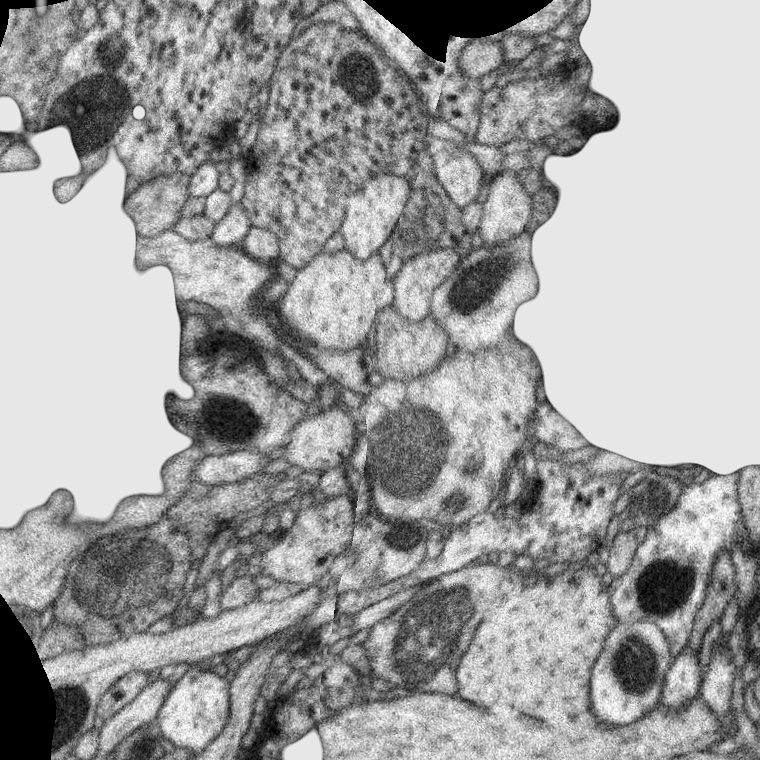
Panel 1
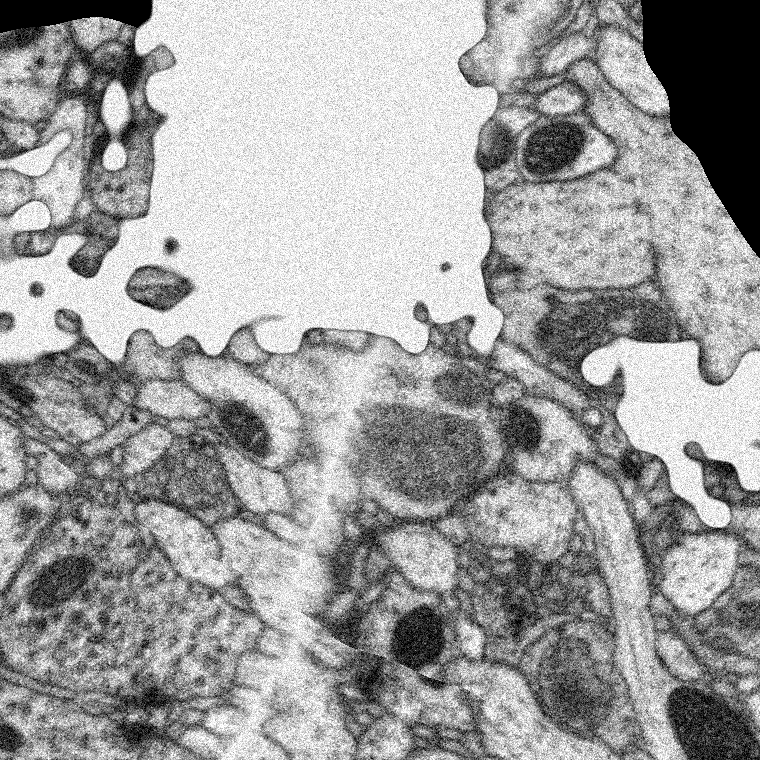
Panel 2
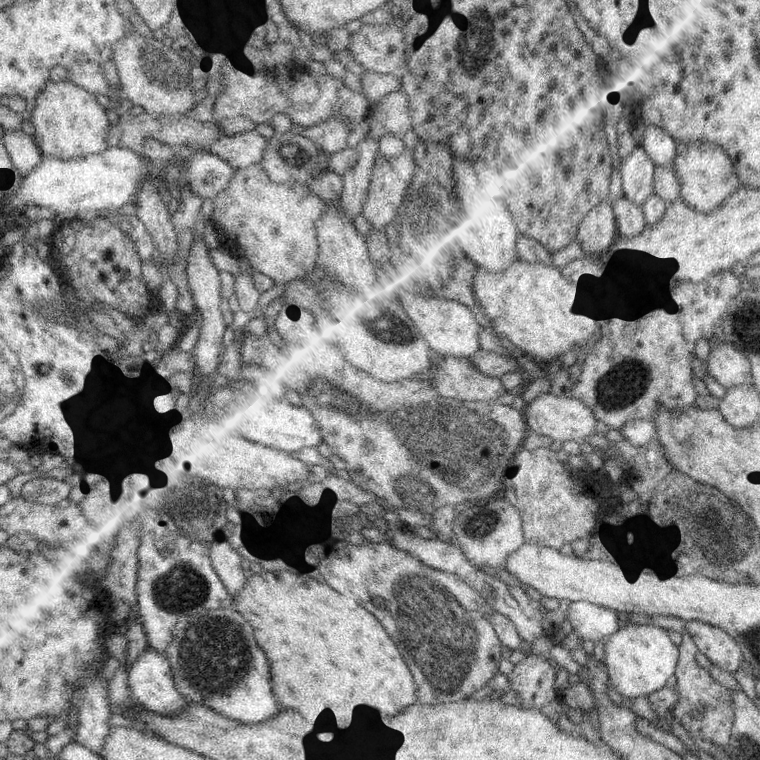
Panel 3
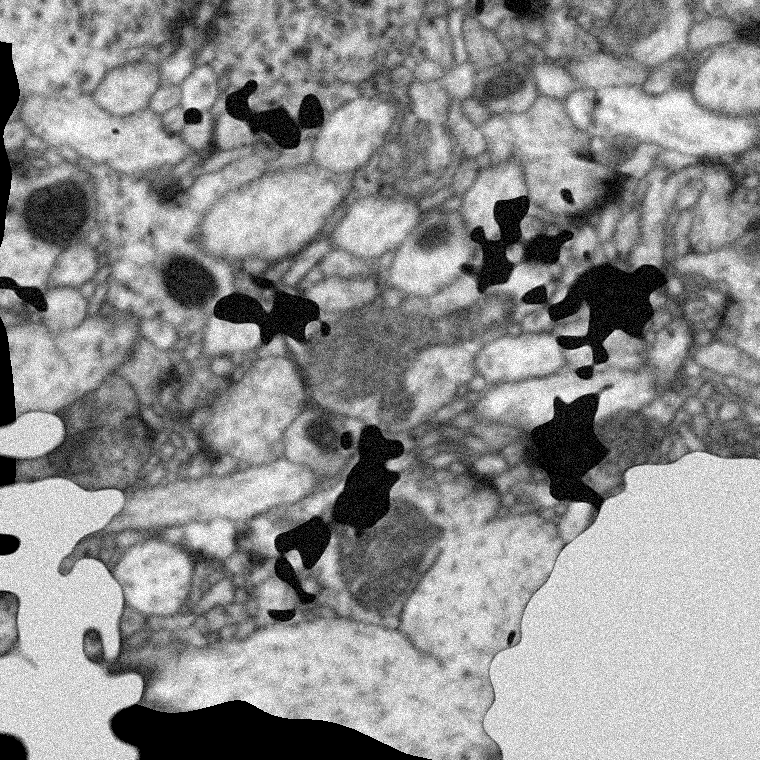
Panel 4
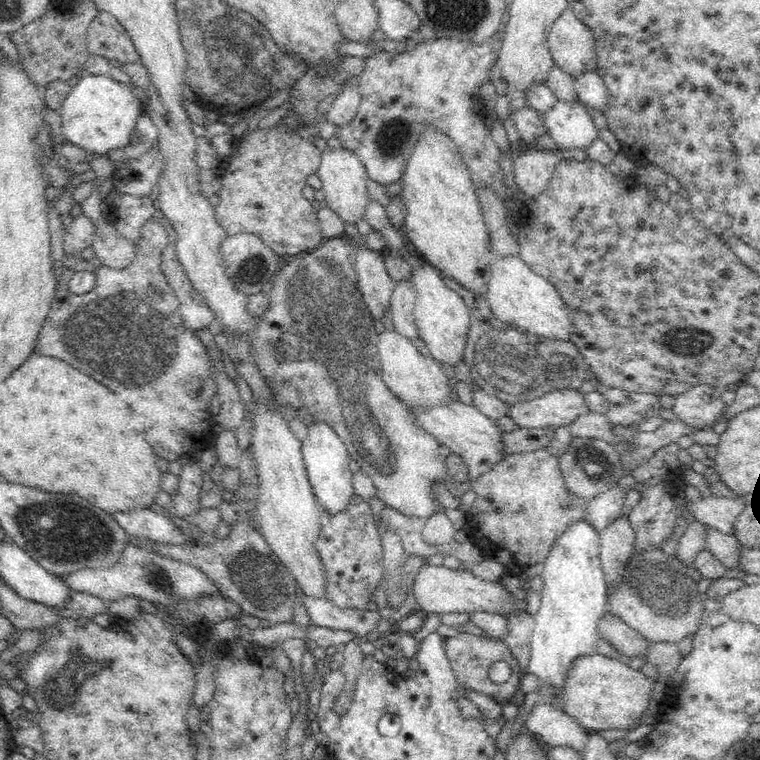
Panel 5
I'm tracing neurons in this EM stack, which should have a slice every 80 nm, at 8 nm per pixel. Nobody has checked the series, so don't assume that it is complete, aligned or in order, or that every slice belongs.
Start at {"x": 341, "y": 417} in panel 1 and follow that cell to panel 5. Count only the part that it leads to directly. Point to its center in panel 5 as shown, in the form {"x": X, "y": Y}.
{"x": 344, "y": 182}

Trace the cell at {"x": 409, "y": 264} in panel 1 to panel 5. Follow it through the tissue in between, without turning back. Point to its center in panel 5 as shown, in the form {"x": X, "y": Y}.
{"x": 441, "y": 321}

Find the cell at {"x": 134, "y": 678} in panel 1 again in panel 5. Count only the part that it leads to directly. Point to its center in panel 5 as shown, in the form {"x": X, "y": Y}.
{"x": 105, "y": 38}

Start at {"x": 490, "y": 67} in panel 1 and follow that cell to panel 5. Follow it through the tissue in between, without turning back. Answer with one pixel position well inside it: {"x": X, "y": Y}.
{"x": 699, "y": 408}

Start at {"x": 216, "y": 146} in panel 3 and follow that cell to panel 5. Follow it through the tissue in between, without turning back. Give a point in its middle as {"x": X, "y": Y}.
{"x": 601, "y": 510}

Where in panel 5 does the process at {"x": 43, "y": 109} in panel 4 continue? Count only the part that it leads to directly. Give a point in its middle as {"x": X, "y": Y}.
{"x": 523, "y": 59}

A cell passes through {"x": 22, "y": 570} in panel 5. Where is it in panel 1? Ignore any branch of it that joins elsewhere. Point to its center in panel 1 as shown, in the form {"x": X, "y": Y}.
{"x": 683, "y": 680}

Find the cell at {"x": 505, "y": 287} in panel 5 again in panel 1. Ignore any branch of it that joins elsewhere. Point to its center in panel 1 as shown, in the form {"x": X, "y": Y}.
{"x": 371, "y": 216}

